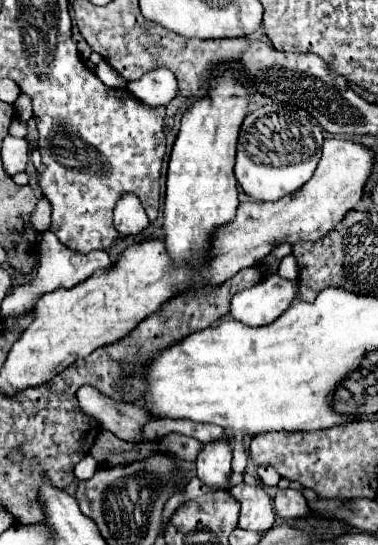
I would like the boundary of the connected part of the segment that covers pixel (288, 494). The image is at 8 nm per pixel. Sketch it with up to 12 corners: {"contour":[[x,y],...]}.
{"contour":[[279,489],[273,505],[279,517],[297,519],[307,513],[301,491]]}

